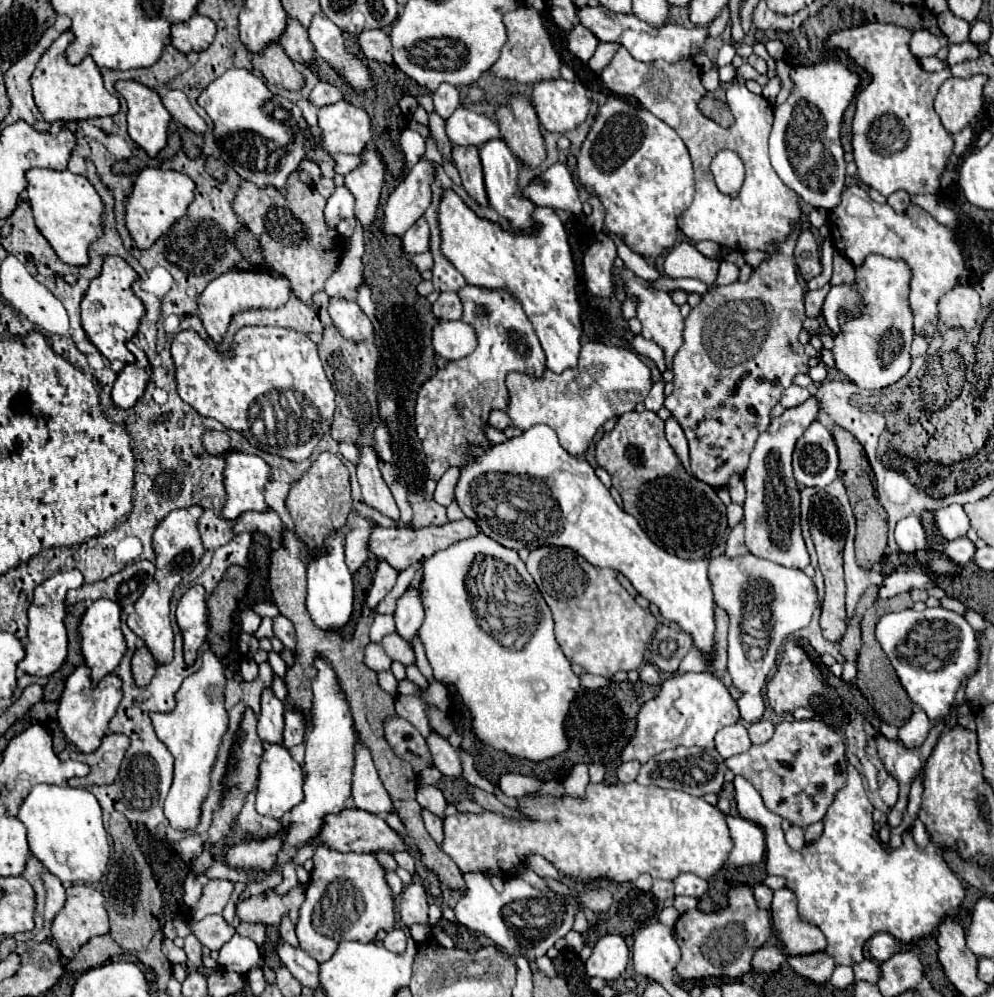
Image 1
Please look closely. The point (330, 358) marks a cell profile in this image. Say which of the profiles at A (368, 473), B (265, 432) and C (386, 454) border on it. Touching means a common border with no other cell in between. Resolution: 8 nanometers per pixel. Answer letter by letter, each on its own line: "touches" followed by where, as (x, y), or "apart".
A: touches (366, 446)
B: touches (331, 385)
C: touches (374, 435)

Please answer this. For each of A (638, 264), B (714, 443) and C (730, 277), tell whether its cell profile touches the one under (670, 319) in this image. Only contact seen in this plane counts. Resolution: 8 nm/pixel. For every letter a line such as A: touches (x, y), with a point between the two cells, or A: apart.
A: touches (636, 274)
B: touches (680, 347)
C: apart

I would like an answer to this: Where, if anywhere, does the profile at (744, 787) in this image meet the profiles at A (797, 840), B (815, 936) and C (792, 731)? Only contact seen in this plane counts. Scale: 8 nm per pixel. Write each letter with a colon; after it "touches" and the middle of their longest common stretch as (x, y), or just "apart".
A: touches (791, 846)
B: touches (806, 920)
C: touches (760, 795)

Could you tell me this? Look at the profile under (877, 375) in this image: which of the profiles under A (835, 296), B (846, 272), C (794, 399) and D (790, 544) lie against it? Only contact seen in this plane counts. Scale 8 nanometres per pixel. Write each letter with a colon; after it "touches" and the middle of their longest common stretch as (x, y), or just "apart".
A: touches (848, 313)
B: touches (855, 276)
C: apart
D: apart

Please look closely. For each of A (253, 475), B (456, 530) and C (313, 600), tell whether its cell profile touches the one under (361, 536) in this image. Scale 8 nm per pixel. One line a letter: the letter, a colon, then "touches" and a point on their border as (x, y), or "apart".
A: apart
B: touches (367, 541)
C: touches (344, 558)

